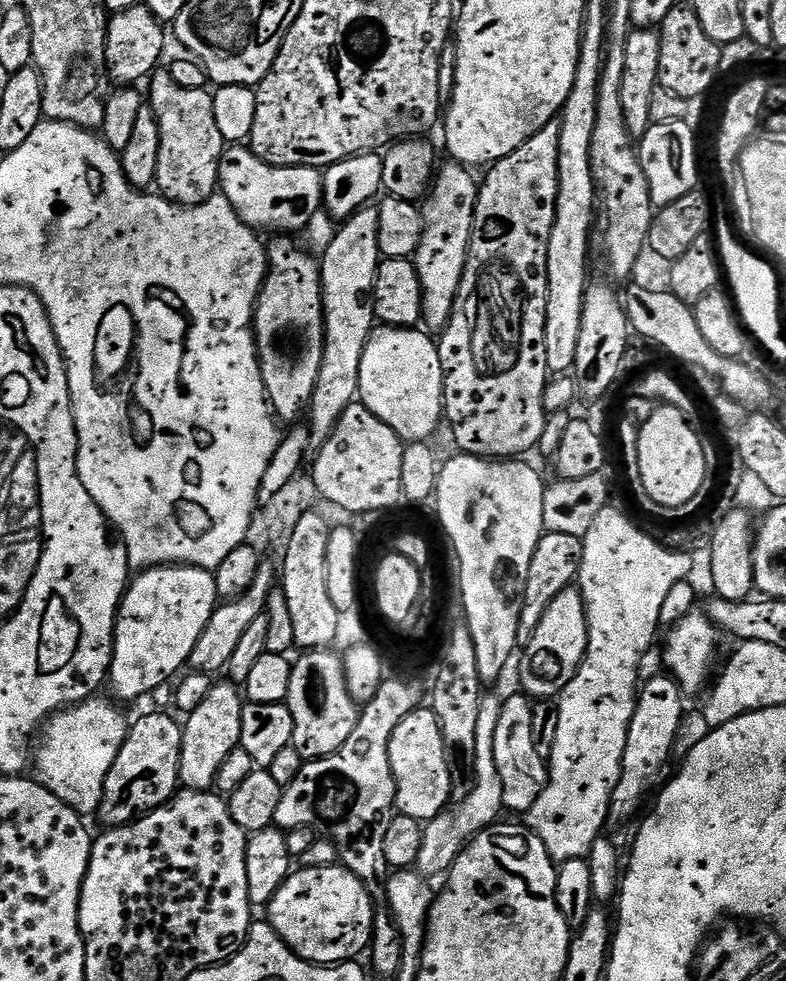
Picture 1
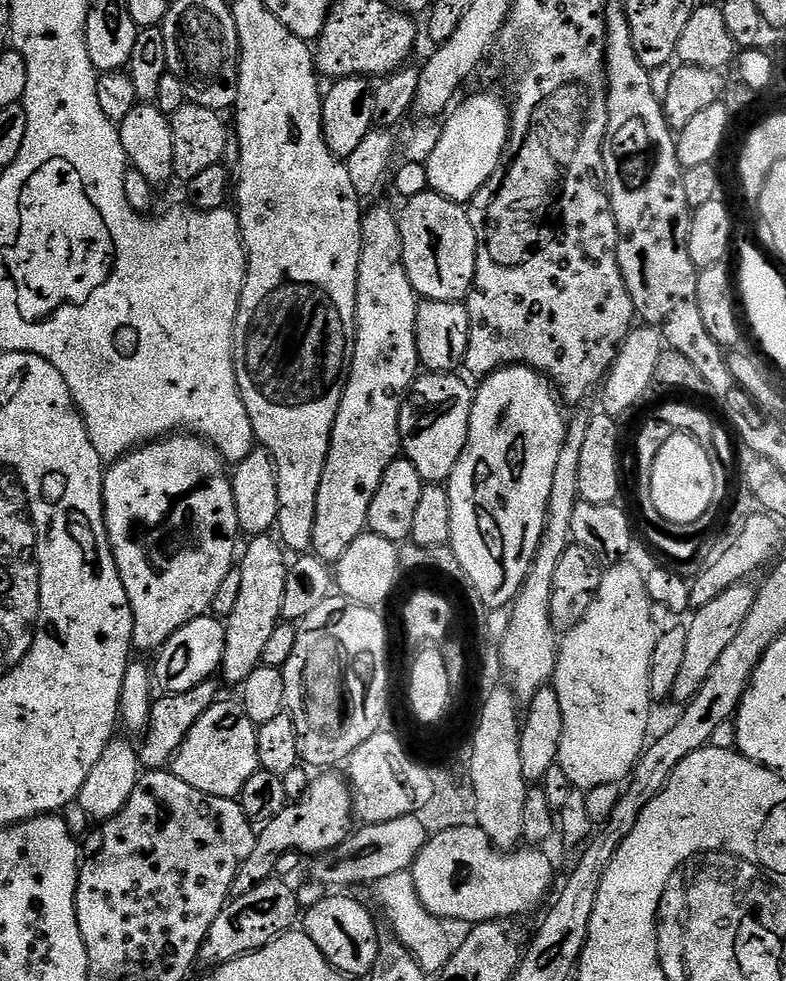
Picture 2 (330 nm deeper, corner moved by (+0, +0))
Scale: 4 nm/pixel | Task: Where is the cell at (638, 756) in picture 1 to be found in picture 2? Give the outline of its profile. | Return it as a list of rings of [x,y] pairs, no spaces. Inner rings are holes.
[[[752,582],[731,584],[722,590],[722,594],[718,594],[718,598],[714,598],[714,602],[706,602],[706,606],[691,613],[692,621],[686,624],[686,655],[671,694],[671,699],[677,700],[680,706],[687,705],[696,697],[698,690],[702,690],[702,682],[706,682],[706,678],[710,678],[710,670],[714,670],[714,662],[718,662],[722,650],[726,650],[726,646],[734,642],[738,630],[742,630],[742,622],[746,622],[750,609],[754,607],[756,589],[757,585]]]

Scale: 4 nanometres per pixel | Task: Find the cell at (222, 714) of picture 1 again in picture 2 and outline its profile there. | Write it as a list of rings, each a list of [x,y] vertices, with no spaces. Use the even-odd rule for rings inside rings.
[[[268,534],[251,537],[247,541],[248,549],[243,549],[238,560],[241,574],[238,600],[233,612],[226,618],[226,650],[220,664],[220,672],[225,685],[243,685],[246,678],[258,667],[261,667],[262,649],[267,639],[282,620],[282,598],[286,588],[289,565],[284,564],[285,549],[279,539]]]

